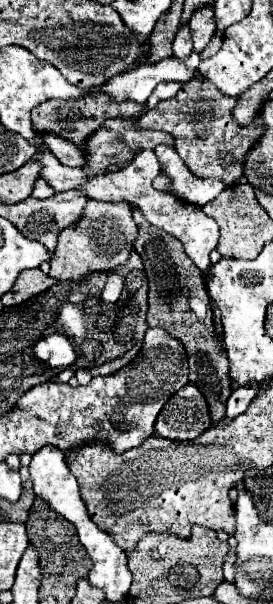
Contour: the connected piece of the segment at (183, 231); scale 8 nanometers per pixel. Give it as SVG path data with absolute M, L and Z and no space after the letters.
M40 148L40 152L36 154L36 158L42 162L42 178L48 180L48 184L56 192L80 188L92 200L100 200L100 202L122 202L124 200L124 202L136 206L150 224L154 224L156 228L164 230L168 234L172 234L174 238L178 238L184 244L186 254L196 262L196 266L200 270L208 270L208 266L210 266L210 252L218 246L218 224L210 216L206 216L200 206L182 202L182 200L178 200L174 196L168 196L164 192L154 190L152 180L160 172L160 162L156 160L156 154L152 150L144 150L140 156L136 156L128 166L124 166L118 172L96 174L92 178L90 176L84 176L82 168L62 166L44 148Z

